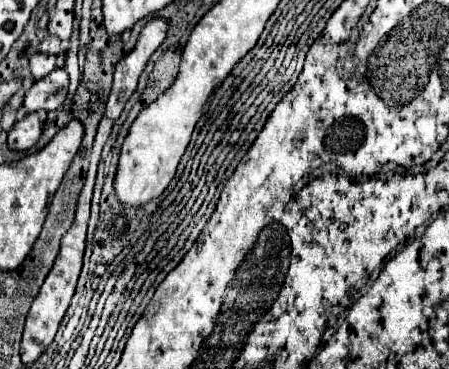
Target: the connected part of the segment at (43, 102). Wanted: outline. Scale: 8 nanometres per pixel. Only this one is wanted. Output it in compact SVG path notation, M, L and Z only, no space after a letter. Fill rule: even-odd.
M55 68L49 76L33 82L33 86L25 92L23 106L27 108L27 112L57 110L67 96L67 86L69 86L67 70Z

